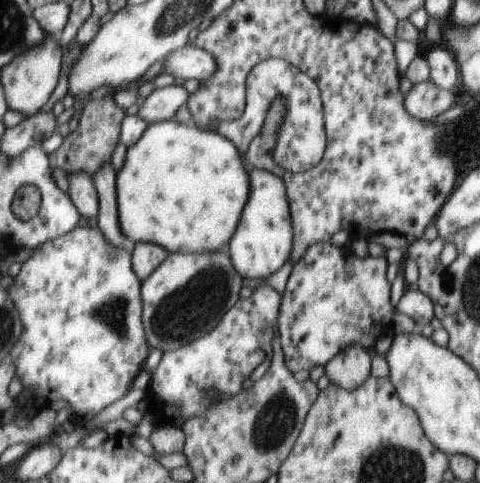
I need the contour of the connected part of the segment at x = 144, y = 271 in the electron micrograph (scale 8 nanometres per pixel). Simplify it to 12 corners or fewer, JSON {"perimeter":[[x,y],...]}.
{"perimeter":[[131,244],[133,269],[142,283],[169,257],[156,244]]}

